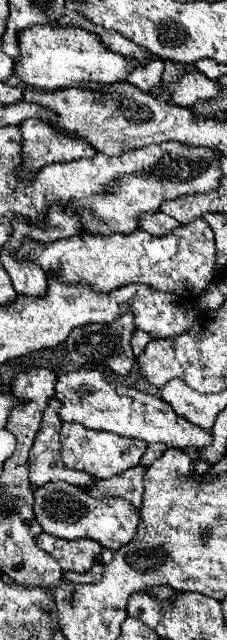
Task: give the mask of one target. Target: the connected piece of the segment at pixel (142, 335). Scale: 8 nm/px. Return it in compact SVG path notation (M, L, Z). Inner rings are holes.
M136 330L134 336L132 336L132 350L134 350L134 354L138 356L138 352L142 352L150 340L154 340L154 336L150 336L148 332Z

